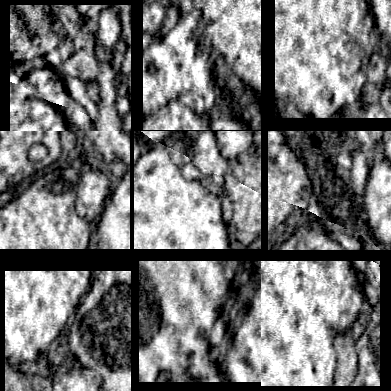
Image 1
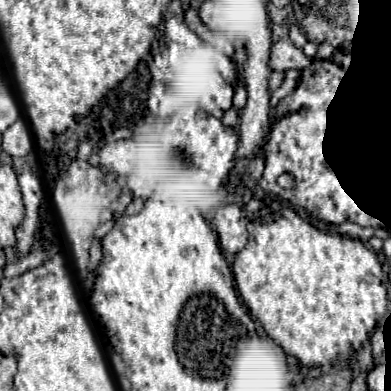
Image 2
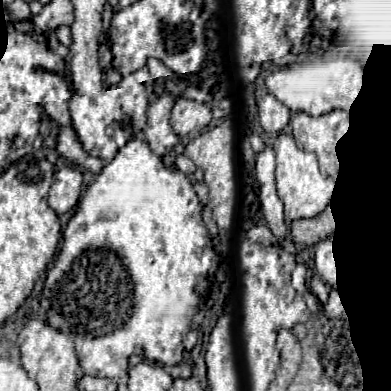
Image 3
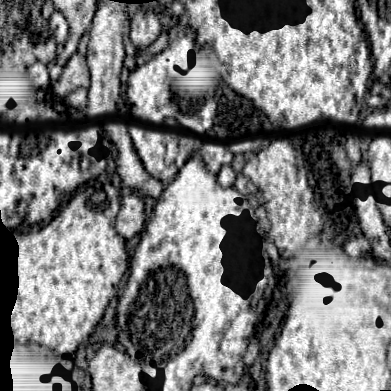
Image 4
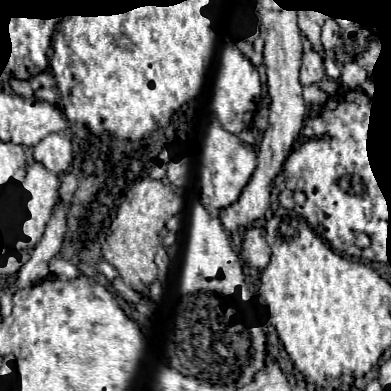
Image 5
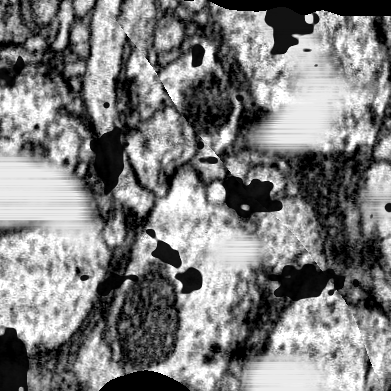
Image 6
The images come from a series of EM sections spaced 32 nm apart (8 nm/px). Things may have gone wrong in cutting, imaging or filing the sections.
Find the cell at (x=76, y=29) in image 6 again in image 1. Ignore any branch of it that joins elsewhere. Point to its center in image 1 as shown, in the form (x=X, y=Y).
(x=82, y=65)

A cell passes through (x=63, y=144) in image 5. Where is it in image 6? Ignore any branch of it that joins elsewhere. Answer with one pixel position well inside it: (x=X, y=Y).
(x=381, y=179)

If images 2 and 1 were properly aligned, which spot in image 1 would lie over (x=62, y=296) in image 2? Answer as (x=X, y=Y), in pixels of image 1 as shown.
(x=289, y=277)

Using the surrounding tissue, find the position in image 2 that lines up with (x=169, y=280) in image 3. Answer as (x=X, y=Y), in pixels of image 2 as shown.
(x=142, y=321)

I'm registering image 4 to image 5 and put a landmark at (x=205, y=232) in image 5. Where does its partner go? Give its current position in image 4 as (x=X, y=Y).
(x=175, y=204)

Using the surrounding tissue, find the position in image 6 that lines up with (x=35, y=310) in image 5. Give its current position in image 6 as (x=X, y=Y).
(x=379, y=340)

